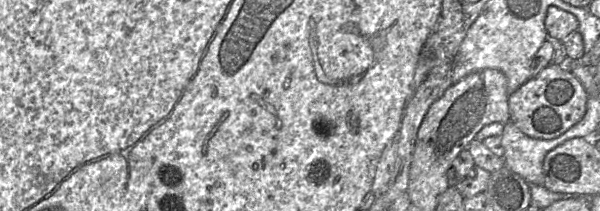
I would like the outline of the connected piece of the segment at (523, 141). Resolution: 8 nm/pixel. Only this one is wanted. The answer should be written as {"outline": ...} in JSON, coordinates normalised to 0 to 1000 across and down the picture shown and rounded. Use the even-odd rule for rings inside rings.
{"outline":[[[855,573],[840,588],[837,682],[840,697],[840,787],[867,829],[885,882],[905,882],[910,730],[945,668],[943,626],[928,654],[890,659],[865,616]]]}

